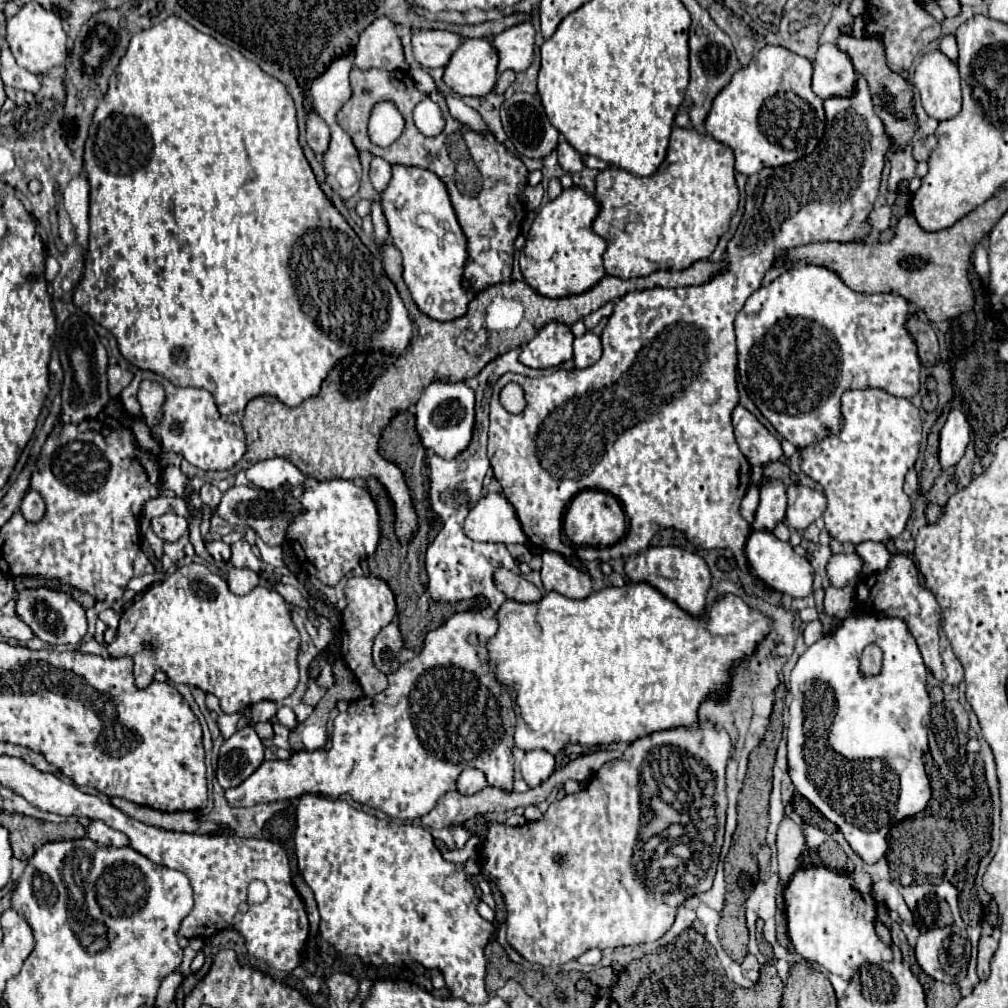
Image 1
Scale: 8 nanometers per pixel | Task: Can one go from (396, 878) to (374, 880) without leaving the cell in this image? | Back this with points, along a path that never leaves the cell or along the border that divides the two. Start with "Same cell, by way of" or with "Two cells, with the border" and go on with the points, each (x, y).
Same cell, by way of (400, 883)

